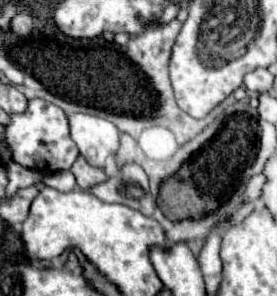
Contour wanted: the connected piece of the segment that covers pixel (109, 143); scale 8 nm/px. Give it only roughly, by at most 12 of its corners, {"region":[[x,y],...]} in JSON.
{"region":[[72,114],[72,140],[86,162],[104,168],[120,148],[104,118]]}

